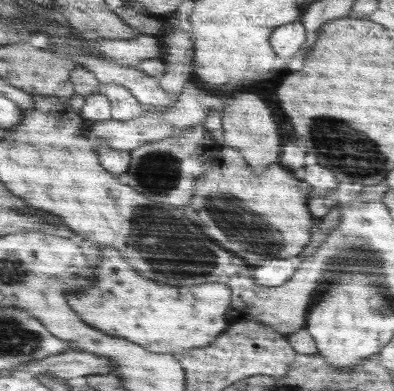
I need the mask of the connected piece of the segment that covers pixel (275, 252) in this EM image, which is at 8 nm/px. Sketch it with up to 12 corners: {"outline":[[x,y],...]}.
{"outline":[[221,148],[197,178],[199,228],[259,266],[297,256],[313,218],[279,164]]}

